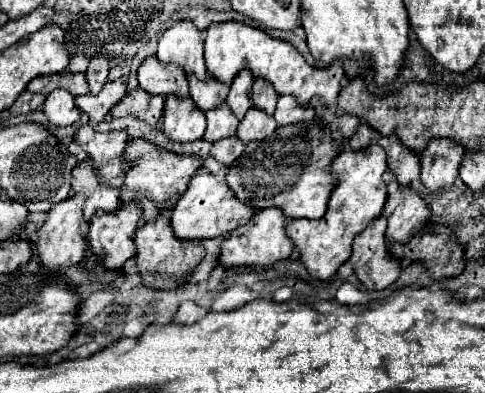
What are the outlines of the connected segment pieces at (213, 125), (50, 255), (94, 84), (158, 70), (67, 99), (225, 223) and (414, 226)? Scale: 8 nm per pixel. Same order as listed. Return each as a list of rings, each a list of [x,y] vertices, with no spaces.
[[[221,104],[219,108],[211,110],[207,116],[207,130],[205,130],[205,136],[203,140],[207,142],[217,142],[221,138],[229,138],[229,136],[235,136],[235,130],[237,130],[237,124],[239,120],[229,112],[227,104]]]
[[[73,196],[73,198],[67,198],[55,204],[47,212],[47,220],[35,234],[35,246],[39,252],[39,260],[45,268],[51,268],[57,272],[59,268],[69,268],[83,260],[87,252],[87,232],[89,232],[89,224],[83,218],[83,202],[85,202],[83,196]]]
[[[95,56],[91,62],[89,62],[89,68],[85,72],[87,76],[87,84],[89,84],[89,94],[97,94],[105,82],[107,82],[107,74],[109,74],[109,62],[103,58],[103,56]]]
[[[155,56],[147,58],[139,66],[137,80],[141,90],[149,92],[149,96],[177,96],[181,100],[189,98],[187,78],[183,70],[175,64],[161,64]]]
[[[53,90],[43,104],[43,114],[49,120],[49,126],[71,126],[79,120],[79,112],[73,96],[65,90]]]
[[[197,172],[189,182],[187,192],[183,192],[179,196],[179,200],[173,208],[171,228],[173,228],[173,232],[179,240],[199,242],[199,240],[205,240],[205,238],[225,236],[231,230],[235,230],[237,226],[247,224],[251,220],[251,216],[253,216],[251,206],[237,202],[237,198],[233,196],[233,192],[229,190],[229,186],[223,180],[219,180],[213,174]]]
[[[385,172],[387,182],[387,202],[383,208],[383,214],[387,216],[387,234],[385,240],[389,244],[405,244],[409,242],[415,232],[421,232],[421,228],[429,222],[429,208],[427,204],[417,196],[413,188],[399,186],[397,178],[391,176],[391,172]]]

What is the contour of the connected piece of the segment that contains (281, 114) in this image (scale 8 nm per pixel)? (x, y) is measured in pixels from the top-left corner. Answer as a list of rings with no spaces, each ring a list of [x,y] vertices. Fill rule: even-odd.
[[[281,96],[277,102],[277,110],[275,110],[275,120],[279,126],[285,124],[311,124],[315,120],[315,112],[309,106],[299,106],[295,102],[293,96]]]

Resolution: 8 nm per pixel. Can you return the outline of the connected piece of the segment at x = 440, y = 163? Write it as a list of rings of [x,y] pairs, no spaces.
[[[431,140],[421,156],[421,182],[429,192],[451,188],[459,176],[465,150],[451,140]]]

